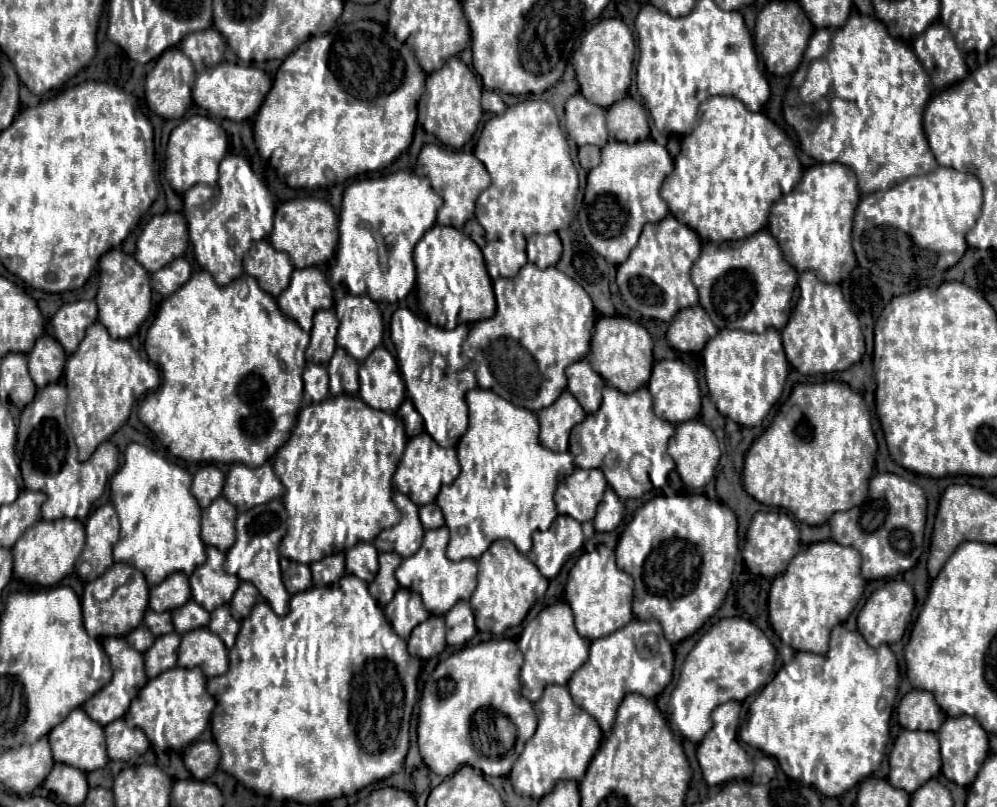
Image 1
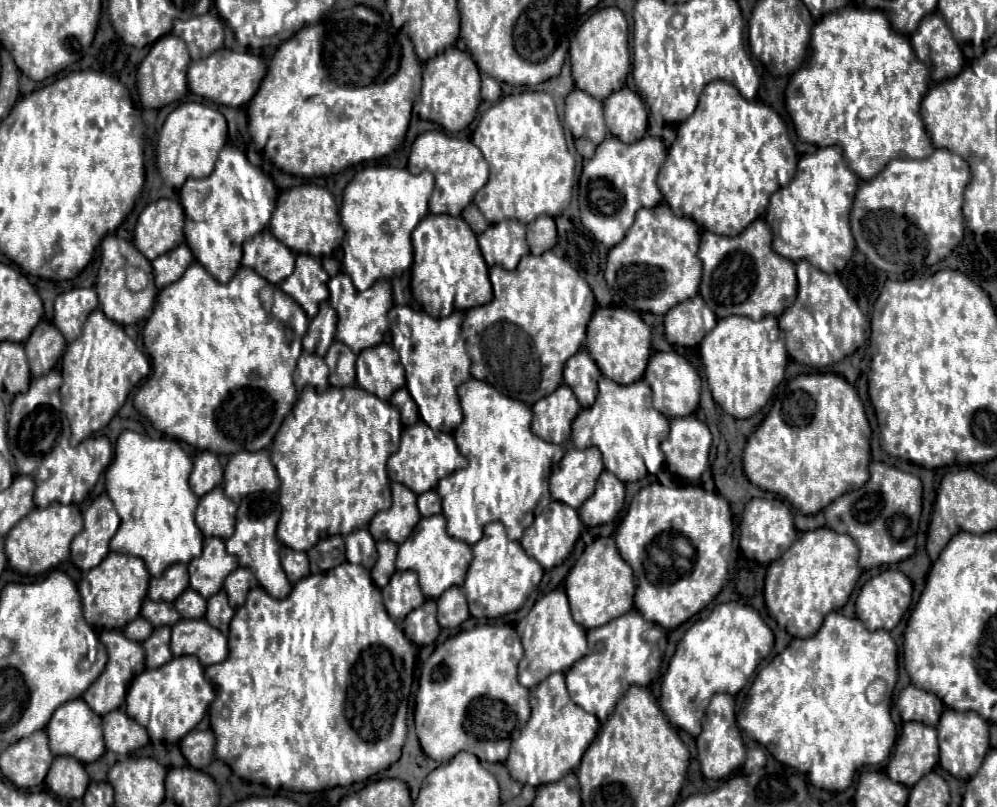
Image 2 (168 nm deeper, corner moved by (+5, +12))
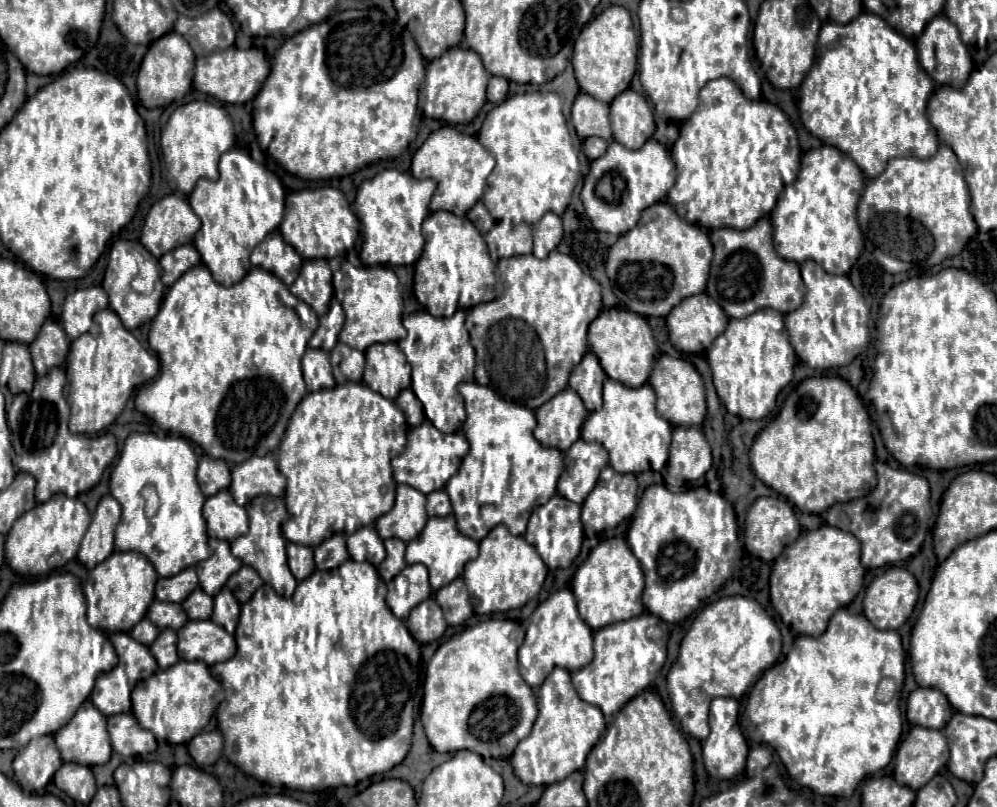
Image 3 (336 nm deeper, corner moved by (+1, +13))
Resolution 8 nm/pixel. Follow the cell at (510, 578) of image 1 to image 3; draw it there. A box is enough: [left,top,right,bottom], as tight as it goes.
[463,524,548,614]

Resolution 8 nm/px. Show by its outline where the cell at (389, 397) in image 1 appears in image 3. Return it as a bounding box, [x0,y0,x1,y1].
[363,342,411,400]

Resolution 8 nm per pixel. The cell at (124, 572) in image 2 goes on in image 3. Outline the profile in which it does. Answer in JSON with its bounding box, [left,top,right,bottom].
[86,552,155,634]

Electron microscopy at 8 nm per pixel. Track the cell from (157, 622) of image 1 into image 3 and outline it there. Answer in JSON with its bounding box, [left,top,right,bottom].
[147,600,187,630]

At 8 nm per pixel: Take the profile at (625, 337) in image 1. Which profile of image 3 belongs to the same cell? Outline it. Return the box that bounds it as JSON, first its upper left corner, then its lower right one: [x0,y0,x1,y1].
[589,308,655,388]

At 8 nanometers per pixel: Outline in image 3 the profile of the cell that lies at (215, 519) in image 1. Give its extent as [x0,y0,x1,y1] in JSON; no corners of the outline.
[203,490,247,540]

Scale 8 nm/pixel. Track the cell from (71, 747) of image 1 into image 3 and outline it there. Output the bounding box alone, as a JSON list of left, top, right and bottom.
[55,700,111,766]

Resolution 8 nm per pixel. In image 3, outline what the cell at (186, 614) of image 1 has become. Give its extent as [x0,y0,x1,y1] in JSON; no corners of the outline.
[183,588,213,620]

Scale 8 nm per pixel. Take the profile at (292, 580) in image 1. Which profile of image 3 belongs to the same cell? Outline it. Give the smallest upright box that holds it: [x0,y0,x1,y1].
[287,542,315,580]

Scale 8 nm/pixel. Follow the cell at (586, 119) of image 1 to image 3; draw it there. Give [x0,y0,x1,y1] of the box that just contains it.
[571,92,611,140]

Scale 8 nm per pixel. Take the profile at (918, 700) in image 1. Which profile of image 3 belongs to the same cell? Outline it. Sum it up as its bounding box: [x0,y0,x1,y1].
[907,688,953,730]

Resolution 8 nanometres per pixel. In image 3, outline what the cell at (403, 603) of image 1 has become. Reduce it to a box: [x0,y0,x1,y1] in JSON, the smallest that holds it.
[387,564,433,618]

